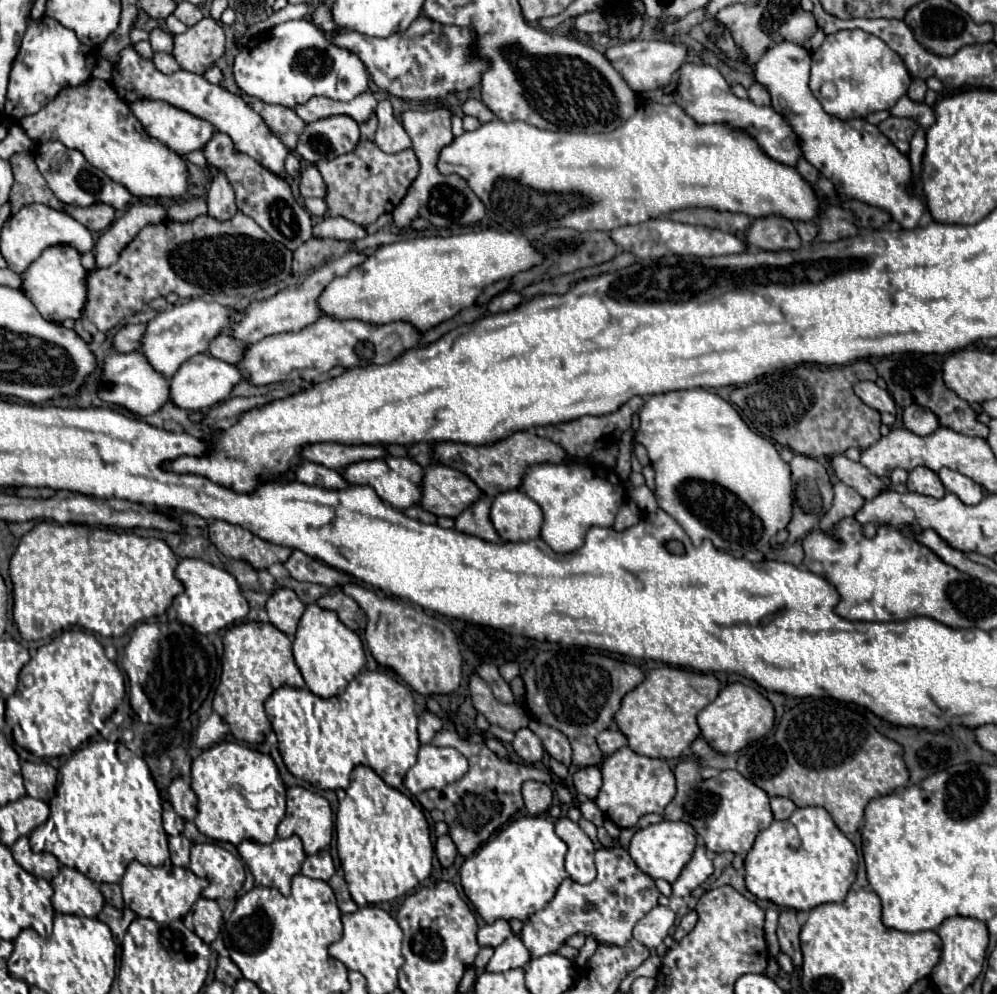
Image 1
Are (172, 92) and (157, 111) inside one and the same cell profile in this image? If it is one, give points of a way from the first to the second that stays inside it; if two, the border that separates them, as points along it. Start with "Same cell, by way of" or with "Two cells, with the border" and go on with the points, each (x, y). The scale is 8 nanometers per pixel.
Two cells, with the border (129, 105), (132, 102), (147, 99), (167, 102), (174, 106), (174, 108), (184, 110), (184, 112), (192, 114), (196, 118), (207, 120), (214, 128)

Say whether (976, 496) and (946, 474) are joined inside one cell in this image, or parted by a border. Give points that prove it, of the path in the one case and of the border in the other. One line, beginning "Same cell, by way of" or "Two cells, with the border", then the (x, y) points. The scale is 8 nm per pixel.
Same cell, by way of (951, 485)

